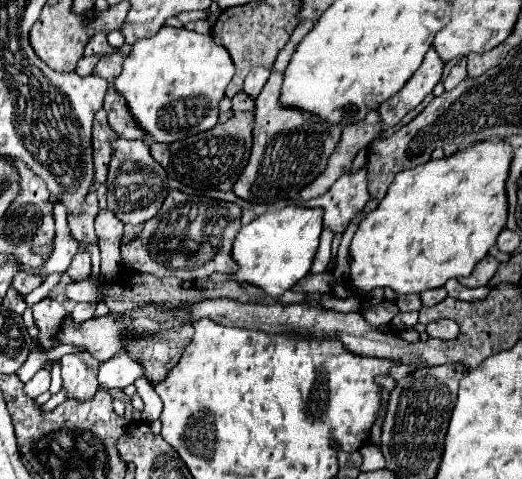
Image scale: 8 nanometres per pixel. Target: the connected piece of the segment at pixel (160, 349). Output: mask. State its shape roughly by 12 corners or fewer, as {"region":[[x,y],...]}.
{"region":[[178,331],[130,332],[124,350],[156,386],[168,376],[194,336]]}

